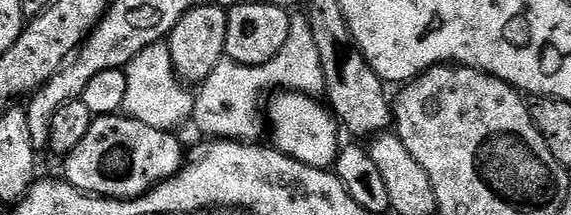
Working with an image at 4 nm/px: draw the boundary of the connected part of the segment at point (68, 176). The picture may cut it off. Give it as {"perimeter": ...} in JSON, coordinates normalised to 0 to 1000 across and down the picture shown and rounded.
{"perimeter":[[[214,526],[177,535],[156,581],[156,619],[142,651],[142,674],[128,693],[109,744],[109,828],[126,851],[137,888],[152,907],[170,907],[175,926],[245,926],[266,888],[278,851],[291,851],[313,800],[324,753],[324,684],[313,670],[312,623],[299,609],[277,609],[238,553],[226,553]]]}

